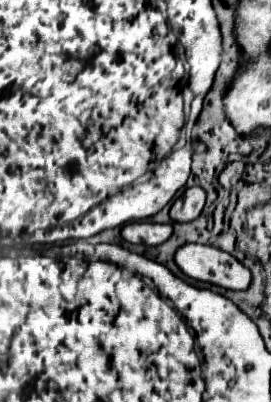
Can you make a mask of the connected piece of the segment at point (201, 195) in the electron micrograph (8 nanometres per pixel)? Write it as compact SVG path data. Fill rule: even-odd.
M200 186L186 188L184 194L174 200L174 204L170 208L170 218L174 222L192 222L200 216L204 202L206 202L204 188L200 188Z

